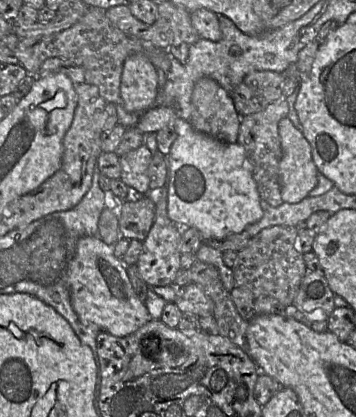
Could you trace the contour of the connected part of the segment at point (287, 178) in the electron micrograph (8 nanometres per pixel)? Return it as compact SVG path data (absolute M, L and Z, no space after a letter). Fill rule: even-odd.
M285 117L278 124L282 159L279 170L281 195L285 203L295 204L309 196L318 184L312 147L303 133Z

